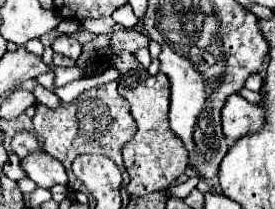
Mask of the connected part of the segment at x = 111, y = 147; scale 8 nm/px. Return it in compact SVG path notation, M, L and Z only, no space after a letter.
M116 82L96 86L92 90L82 92L74 102L70 104L60 104L58 108L48 108L46 104L36 104L36 116L32 118L34 130L40 138L44 138L44 150L58 158L66 170L68 176L68 187L72 190L84 190L82 182L74 178L71 164L76 156L80 154L102 154L108 156L119 167L122 173L122 186L126 186L130 177L127 173L123 159L122 146L134 138L136 126L134 118L130 114L130 106L126 98L120 98L116 92Z

